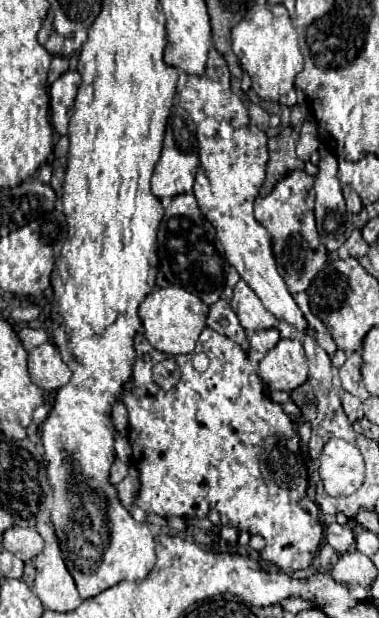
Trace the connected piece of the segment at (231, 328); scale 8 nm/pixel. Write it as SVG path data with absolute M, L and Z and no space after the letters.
M218 300L216 304L210 306L210 312L208 312L208 318L206 318L206 324L220 332L220 334L226 334L230 338L234 338L244 350L248 350L248 344L246 344L246 338L244 338L244 330L236 318L236 312L230 308L228 302L224 300Z

